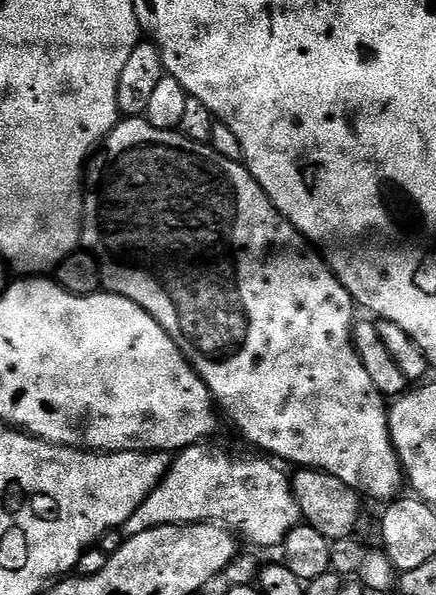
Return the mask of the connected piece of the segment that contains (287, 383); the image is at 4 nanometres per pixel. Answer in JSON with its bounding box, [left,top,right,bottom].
[80,117,404,503]

